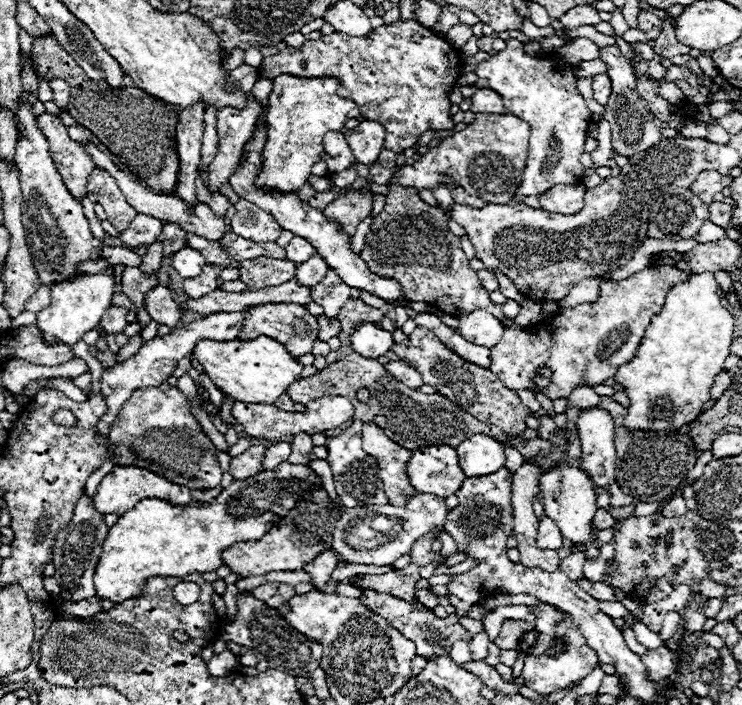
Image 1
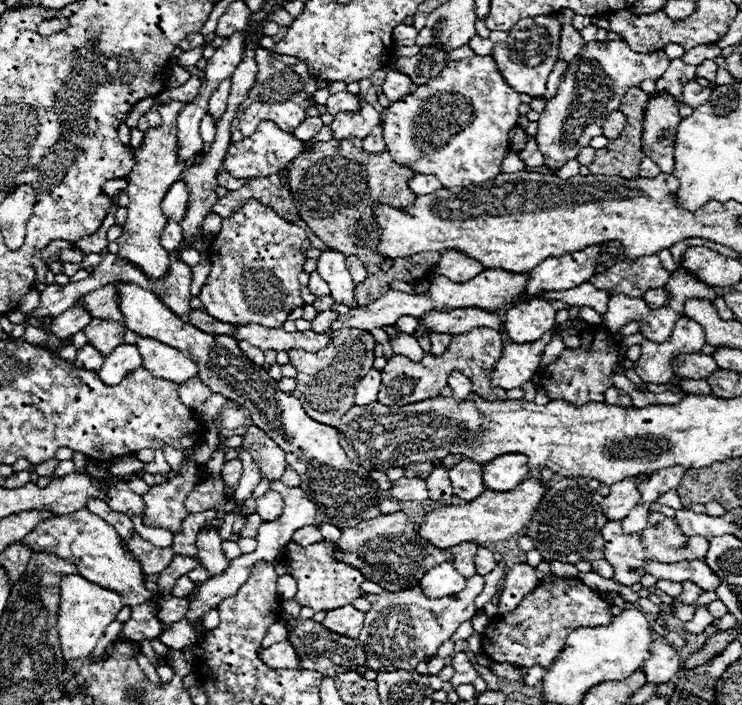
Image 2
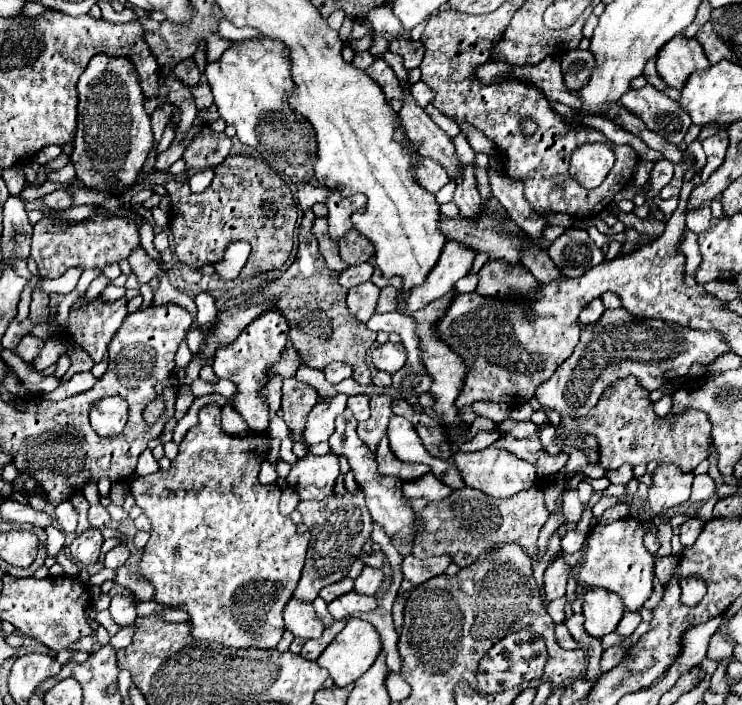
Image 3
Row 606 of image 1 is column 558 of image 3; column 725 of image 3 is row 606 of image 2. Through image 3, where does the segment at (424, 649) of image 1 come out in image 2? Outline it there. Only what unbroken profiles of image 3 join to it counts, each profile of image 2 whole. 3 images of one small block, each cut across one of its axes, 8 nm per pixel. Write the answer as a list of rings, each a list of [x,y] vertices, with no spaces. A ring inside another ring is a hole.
[[[346,604],[342,608],[334,608],[334,610],[326,612],[326,618],[320,624],[326,624],[326,628],[330,628],[332,632],[338,632],[342,636],[358,638],[360,628],[364,624],[364,612]]]

